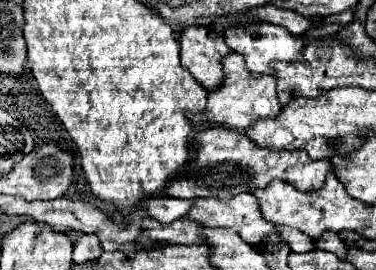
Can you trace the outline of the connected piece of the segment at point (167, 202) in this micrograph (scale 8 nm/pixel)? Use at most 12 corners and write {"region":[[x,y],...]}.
{"region":[[151,197],[143,209],[159,223],[185,217],[193,201]]}

